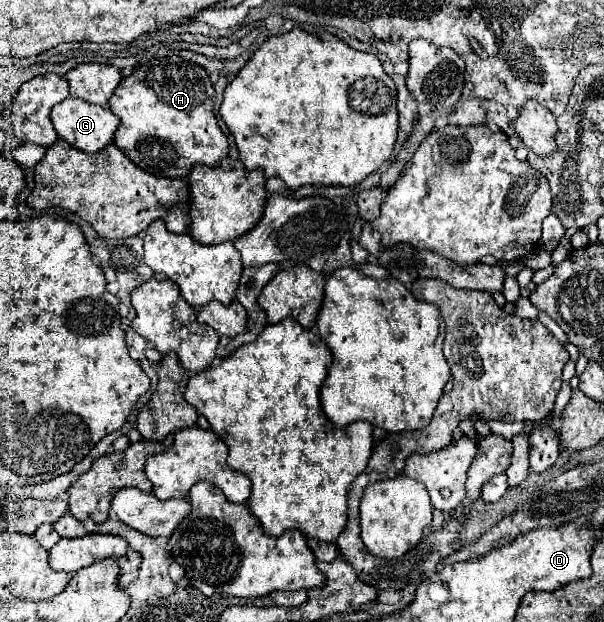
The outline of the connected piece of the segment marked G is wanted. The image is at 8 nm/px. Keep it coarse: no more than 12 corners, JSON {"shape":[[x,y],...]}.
{"shape":[[61,101],[51,111],[59,139],[95,153],[119,117],[107,105]]}

